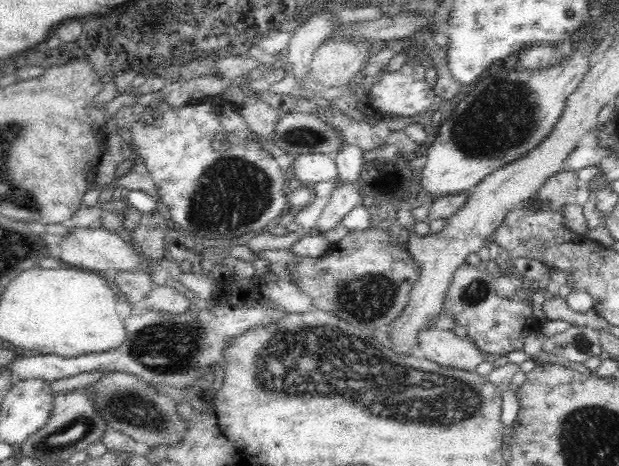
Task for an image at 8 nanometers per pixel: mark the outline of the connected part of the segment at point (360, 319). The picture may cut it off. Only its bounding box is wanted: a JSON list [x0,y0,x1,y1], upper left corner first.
[284,228,419,331]

